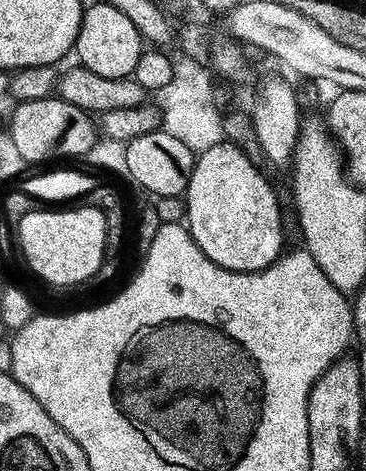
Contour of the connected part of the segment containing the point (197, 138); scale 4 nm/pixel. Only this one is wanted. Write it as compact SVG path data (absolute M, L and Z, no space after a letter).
M189 58L174 61L173 80L164 88L153 92L156 109L161 111L161 126L167 134L189 147L196 154L203 153L219 142L224 141L222 130L222 111L218 110L213 96L210 71L204 64Z

